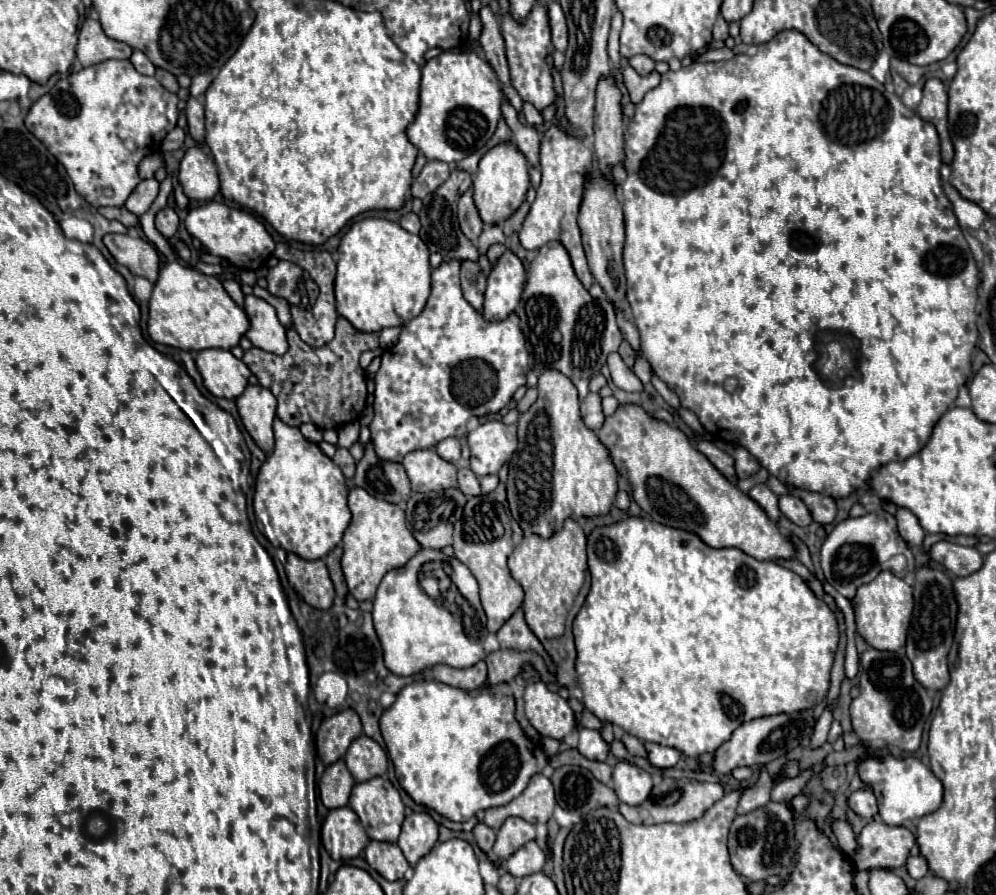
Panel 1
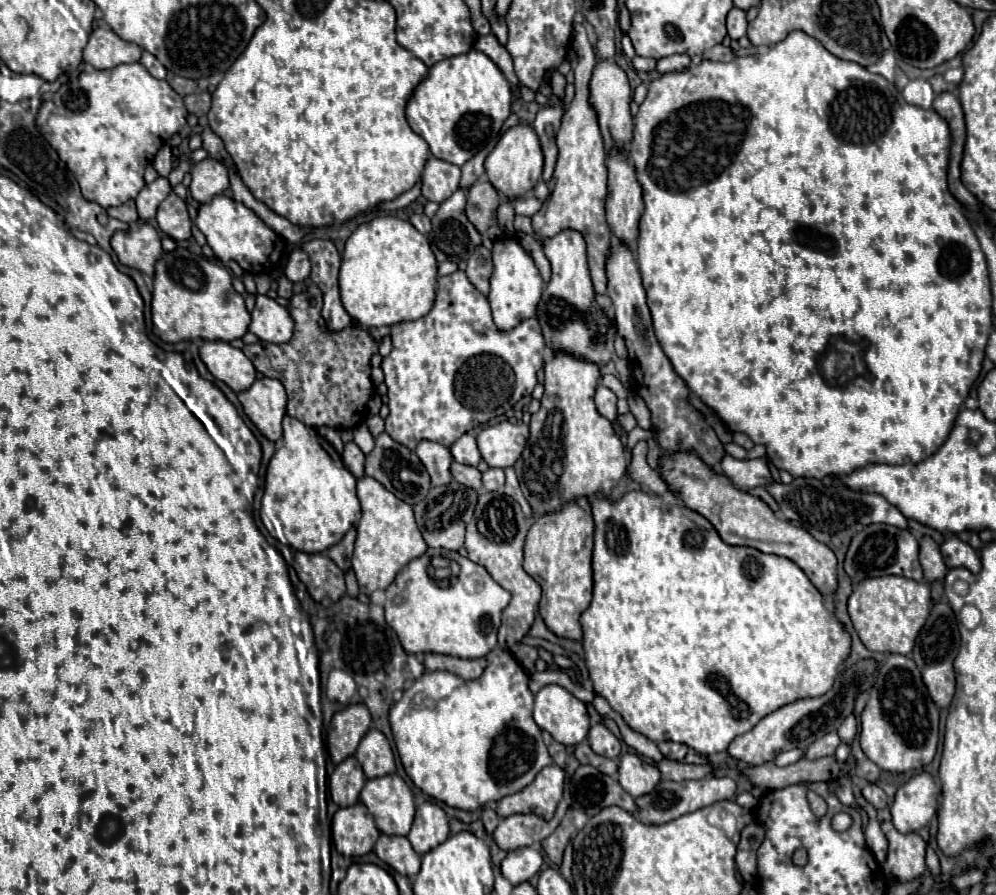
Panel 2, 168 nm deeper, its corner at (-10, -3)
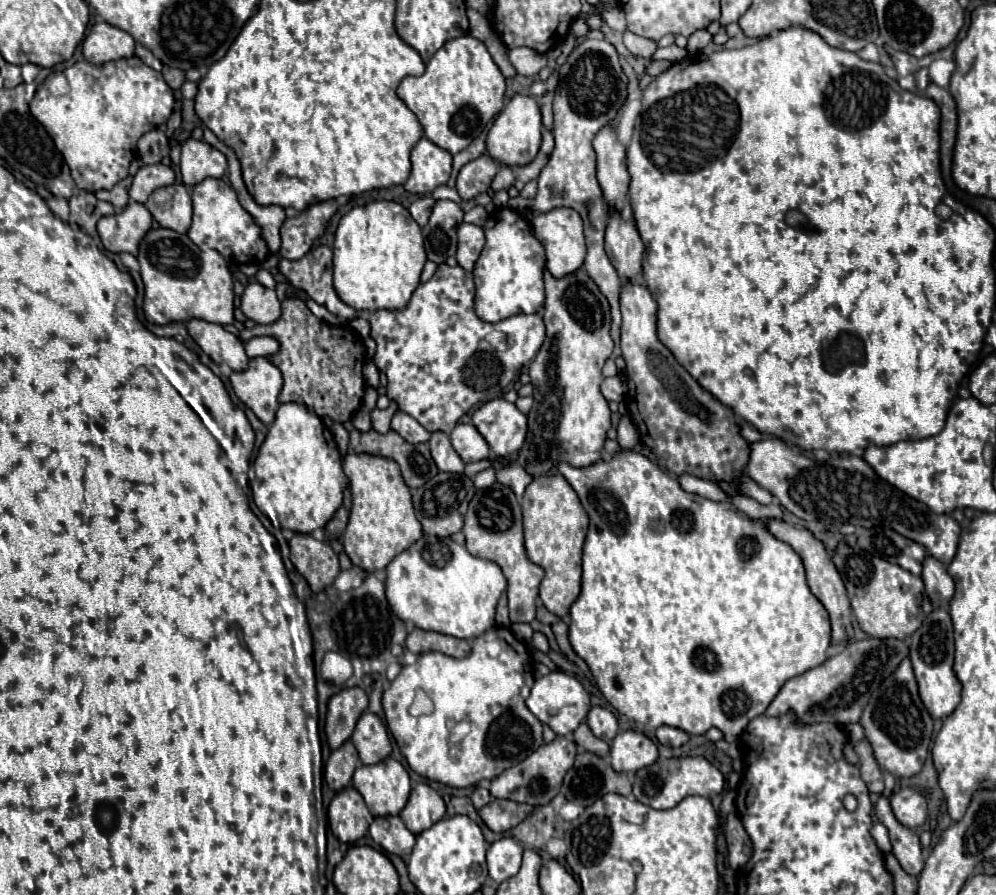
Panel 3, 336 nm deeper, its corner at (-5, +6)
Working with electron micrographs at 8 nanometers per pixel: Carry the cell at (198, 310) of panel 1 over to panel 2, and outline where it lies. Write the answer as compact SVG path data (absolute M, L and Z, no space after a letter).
M177 247L173 253L163 253L163 257L157 261L151 313L153 333L167 343L199 339L231 343L233 339L241 339L251 323L243 295L233 289L227 269L187 247Z

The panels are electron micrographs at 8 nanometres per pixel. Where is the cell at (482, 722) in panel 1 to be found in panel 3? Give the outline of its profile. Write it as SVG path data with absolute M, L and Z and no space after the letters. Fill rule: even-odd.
M494 626L472 640L472 650L464 658L450 658L442 652L418 654L418 660L404 666L384 690L382 706L388 730L414 772L454 788L468 788L484 778L496 778L542 744L542 722L524 704L532 684L534 668L528 646L510 628ZM418 688L432 698L434 712L414 718L408 706Z

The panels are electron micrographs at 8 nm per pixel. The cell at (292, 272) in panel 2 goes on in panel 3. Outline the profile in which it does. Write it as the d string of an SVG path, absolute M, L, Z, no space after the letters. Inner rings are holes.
M326 200L318 204L310 204L306 210L288 216L282 224L282 246L280 256L286 260L300 260L310 252L312 242L322 238L330 218L336 214L338 202ZM312 238L312 240L310 240Z

